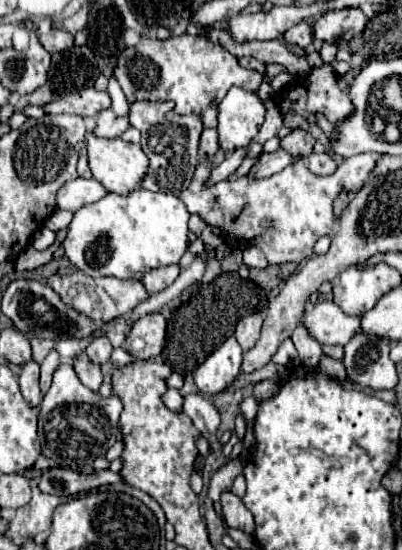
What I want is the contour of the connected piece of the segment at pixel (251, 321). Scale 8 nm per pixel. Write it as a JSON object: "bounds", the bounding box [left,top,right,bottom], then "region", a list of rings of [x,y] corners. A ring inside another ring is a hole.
{"bounds":[235,313,263,351],"region":[[[261,313],[247,315],[245,319],[239,321],[239,325],[235,329],[235,337],[237,337],[243,351],[249,351],[257,343],[257,339],[261,335],[261,325],[263,325]]]}

